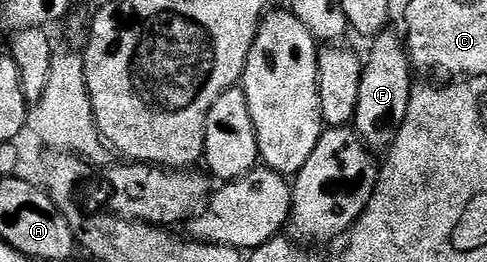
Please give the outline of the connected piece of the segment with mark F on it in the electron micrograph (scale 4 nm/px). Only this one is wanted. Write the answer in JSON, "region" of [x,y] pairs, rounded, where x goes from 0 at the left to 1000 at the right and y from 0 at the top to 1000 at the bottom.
{"region":[[[786,122],[758,164],[760,225],[749,225],[739,305],[739,382],[731,397],[725,492],[764,580],[791,580],[813,534],[821,473],[830,473],[830,427],[838,427],[838,382],[846,340],[846,256],[834,164],[803,122]]]}

